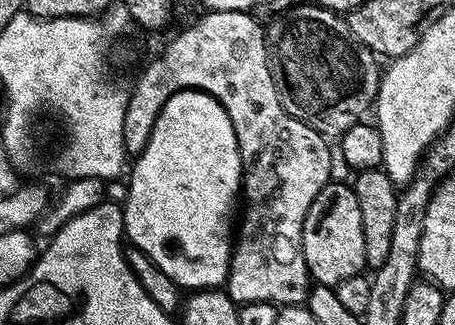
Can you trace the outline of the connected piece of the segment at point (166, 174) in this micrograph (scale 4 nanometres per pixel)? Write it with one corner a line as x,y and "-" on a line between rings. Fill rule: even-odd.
197,89
177,92
165,101
145,149
136,154
134,161
137,162
131,165
133,174
129,177
129,194
123,200
124,236
128,244
143,251
143,255
147,255
167,279
175,279
182,290
224,286
233,254
231,234
235,229
235,206
241,193
241,148
228,111
218,103
214,94

